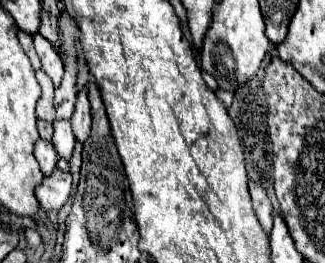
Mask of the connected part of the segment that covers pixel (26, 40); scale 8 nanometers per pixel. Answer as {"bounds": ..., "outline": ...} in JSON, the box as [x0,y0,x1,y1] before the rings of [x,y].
{"bounds":[18,31,40,67],"outline":[[[18,31],[18,39],[20,39],[20,45],[22,45],[24,53],[30,57],[32,65],[34,65],[34,67],[40,67],[40,59],[38,59],[38,55],[36,55],[36,51],[34,51],[32,35],[28,35],[28,33],[24,33],[24,31]]]}

